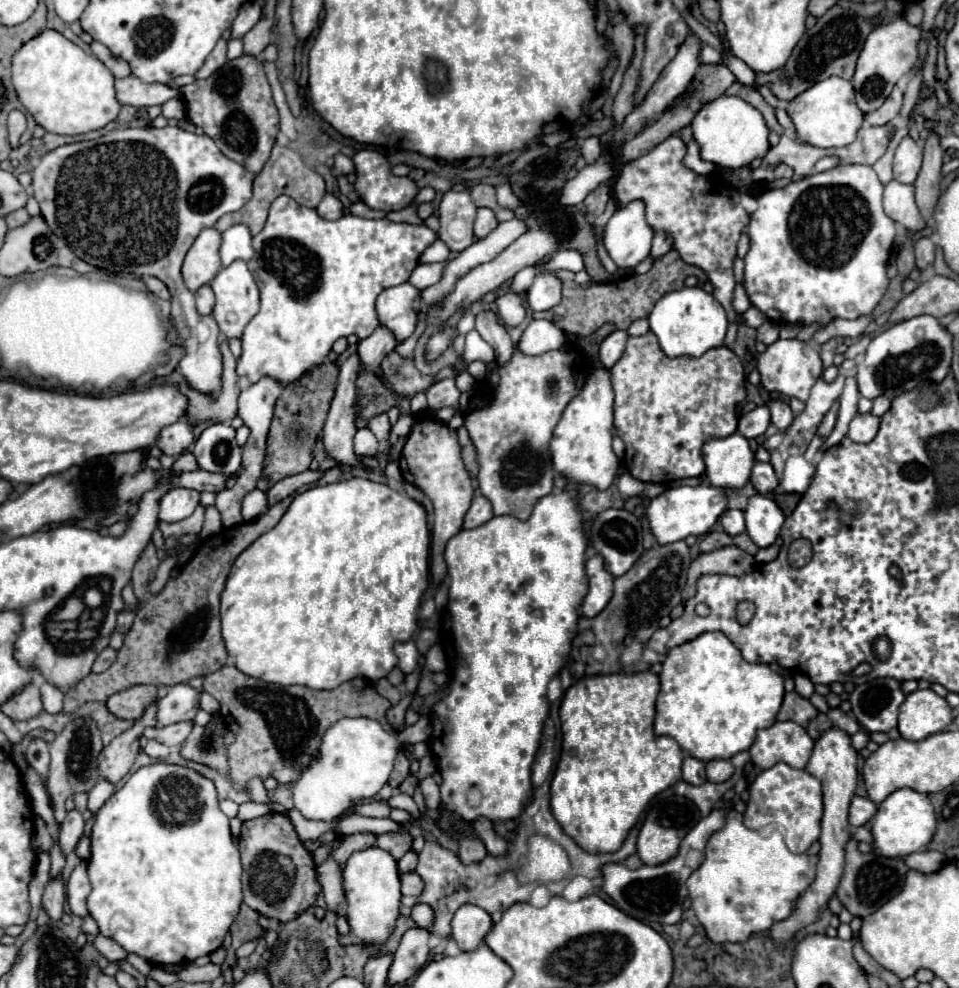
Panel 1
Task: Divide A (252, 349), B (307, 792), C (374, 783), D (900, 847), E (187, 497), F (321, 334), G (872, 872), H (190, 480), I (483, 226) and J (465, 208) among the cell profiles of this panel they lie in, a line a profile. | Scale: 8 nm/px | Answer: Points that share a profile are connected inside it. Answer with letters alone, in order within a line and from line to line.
A F
B C
D
E
G
H
I
J

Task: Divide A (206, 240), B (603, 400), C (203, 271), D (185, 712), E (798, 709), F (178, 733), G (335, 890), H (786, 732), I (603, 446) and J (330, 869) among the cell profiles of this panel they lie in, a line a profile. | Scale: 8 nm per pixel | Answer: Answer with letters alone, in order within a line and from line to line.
A C
B I
D
E
F
G J
H

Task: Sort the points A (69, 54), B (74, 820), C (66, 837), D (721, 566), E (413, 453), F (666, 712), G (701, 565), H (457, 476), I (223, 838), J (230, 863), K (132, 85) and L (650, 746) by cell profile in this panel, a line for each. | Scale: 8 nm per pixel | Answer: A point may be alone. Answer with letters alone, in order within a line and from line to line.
A
B C
D G
E H
F
I J
K
L

